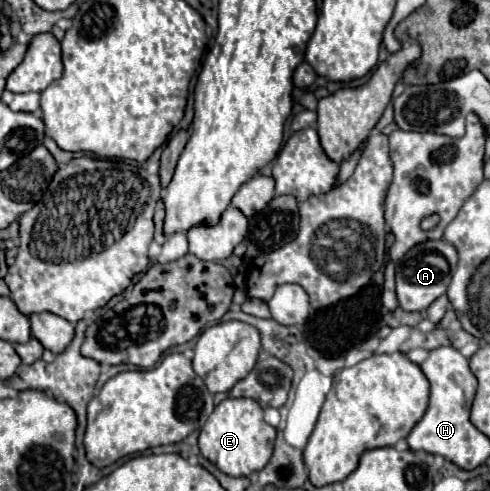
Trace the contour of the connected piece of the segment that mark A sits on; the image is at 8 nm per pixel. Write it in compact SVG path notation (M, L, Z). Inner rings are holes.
M430 239L412 247L412 251L408 251L408 255L404 255L404 259L400 259L396 265L396 295L400 307L404 311L424 311L434 299L446 293L448 283L456 271L456 265L456 249L444 239Z

